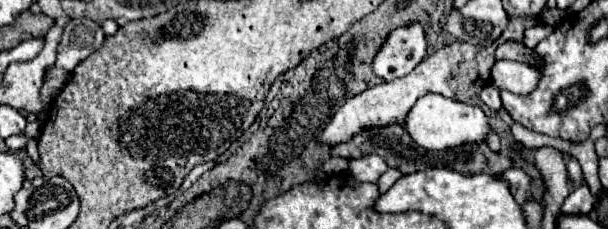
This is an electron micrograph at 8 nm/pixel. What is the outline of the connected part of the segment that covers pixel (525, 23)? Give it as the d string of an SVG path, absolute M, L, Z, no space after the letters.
M511 18L509 28L499 38L499 42L505 42L505 40L519 40L519 42L523 42L523 30L531 28L535 24L539 24L537 18Z

